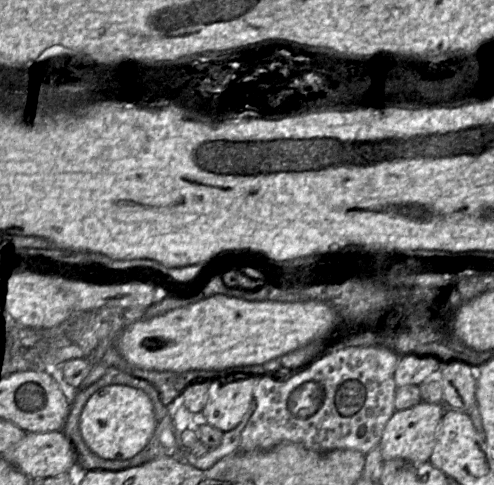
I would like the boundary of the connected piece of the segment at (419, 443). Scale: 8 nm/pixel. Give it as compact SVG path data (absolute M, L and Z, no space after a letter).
M421 401L405 410L396 410L387 422L379 447L383 460L404 458L414 462L428 462L437 439L437 430L445 412L443 403Z

